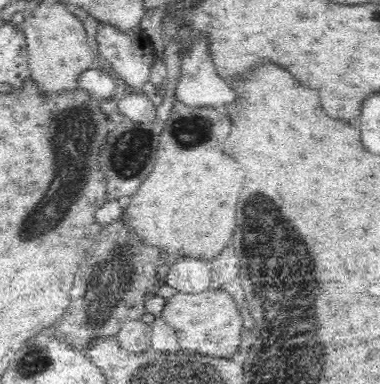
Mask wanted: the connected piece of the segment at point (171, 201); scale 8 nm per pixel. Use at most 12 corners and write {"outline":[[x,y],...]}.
{"outline":[[174,103],[120,219],[158,254],[212,261],[242,172],[216,106]]}

